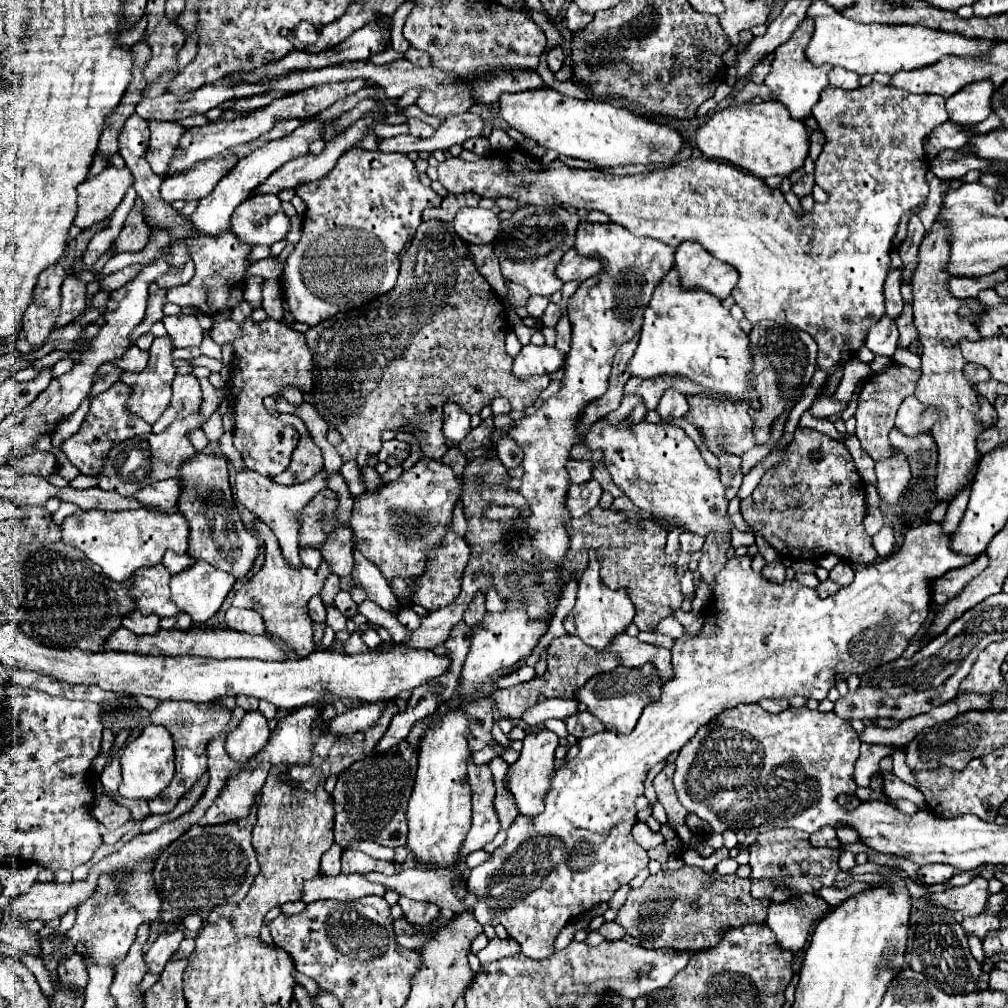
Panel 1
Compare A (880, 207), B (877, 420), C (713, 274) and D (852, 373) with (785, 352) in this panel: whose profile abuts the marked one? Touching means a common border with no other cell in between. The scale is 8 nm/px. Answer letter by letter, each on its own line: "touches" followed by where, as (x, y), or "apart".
A: touches (808, 334)
B: apart
C: apart
D: apart

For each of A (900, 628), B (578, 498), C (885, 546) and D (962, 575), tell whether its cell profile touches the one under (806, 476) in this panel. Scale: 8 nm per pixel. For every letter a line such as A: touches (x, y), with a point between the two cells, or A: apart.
A: touches (868, 563)
B: apart
C: touches (873, 548)
D: apart

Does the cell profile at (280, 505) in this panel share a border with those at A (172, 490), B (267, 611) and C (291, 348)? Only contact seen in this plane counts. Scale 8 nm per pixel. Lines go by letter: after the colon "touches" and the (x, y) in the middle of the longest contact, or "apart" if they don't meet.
A: apart
B: touches (279, 545)
C: touches (258, 473)

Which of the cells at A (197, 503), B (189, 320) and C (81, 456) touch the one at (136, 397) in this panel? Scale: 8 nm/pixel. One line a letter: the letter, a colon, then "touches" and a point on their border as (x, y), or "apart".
A: apart
B: touches (171, 342)
C: touches (126, 402)

